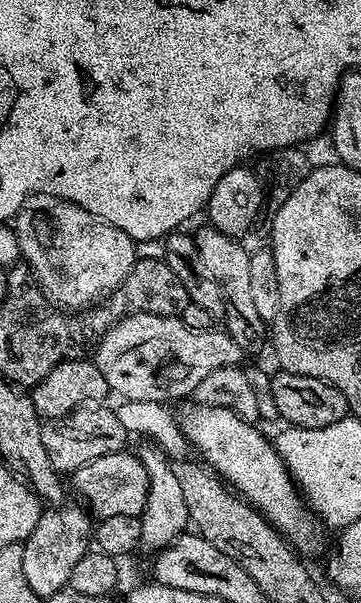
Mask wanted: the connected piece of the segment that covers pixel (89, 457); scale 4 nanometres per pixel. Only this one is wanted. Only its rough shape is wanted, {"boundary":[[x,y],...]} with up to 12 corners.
{"boundary":[[100,404],[43,423],[60,474],[125,447],[117,413]]}

